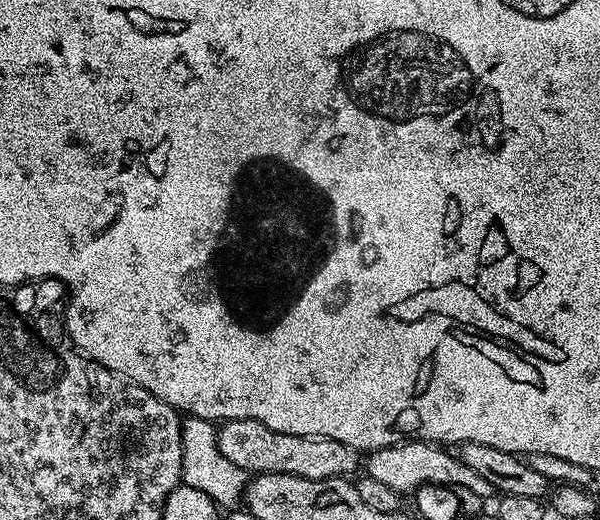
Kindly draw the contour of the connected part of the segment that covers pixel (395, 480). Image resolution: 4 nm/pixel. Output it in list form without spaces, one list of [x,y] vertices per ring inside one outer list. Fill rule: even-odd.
[[[406,439],[401,443],[373,450],[367,457],[370,458],[367,461],[365,458],[364,461],[365,476],[376,479],[379,483],[392,487],[392,491],[403,495],[413,494],[423,485],[436,485],[449,487],[455,491],[475,493],[479,499],[486,499],[486,496],[491,496],[492,493],[489,483],[480,479],[480,475],[476,475],[476,471],[472,471],[472,467],[464,467],[464,463],[455,459],[453,452],[447,451],[437,443]]]

